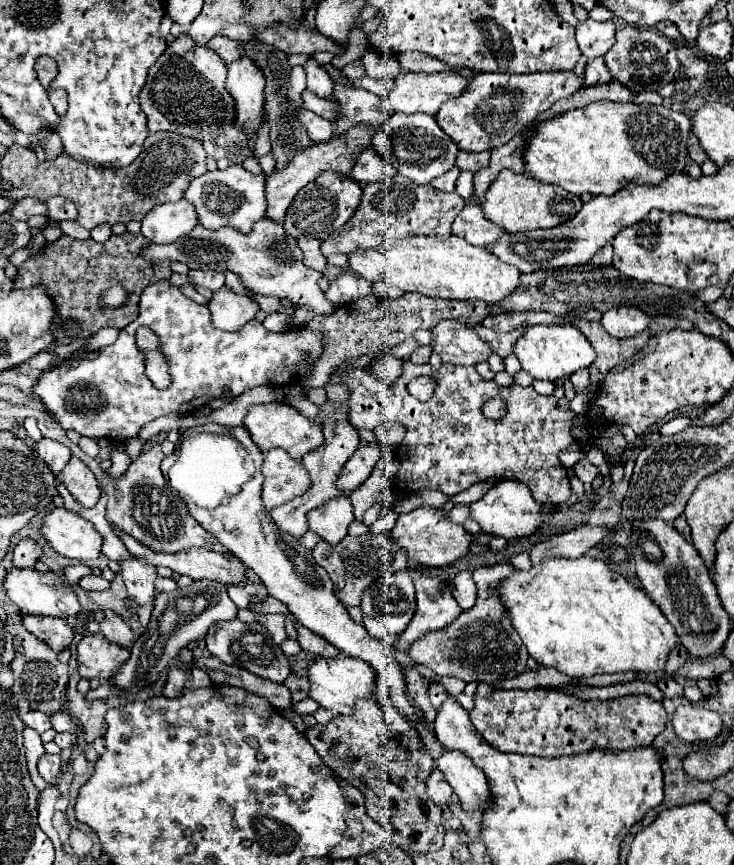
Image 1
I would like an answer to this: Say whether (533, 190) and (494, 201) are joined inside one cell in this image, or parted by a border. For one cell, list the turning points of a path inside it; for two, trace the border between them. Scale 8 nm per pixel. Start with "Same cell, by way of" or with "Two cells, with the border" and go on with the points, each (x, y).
Same cell, by way of (512, 189)

